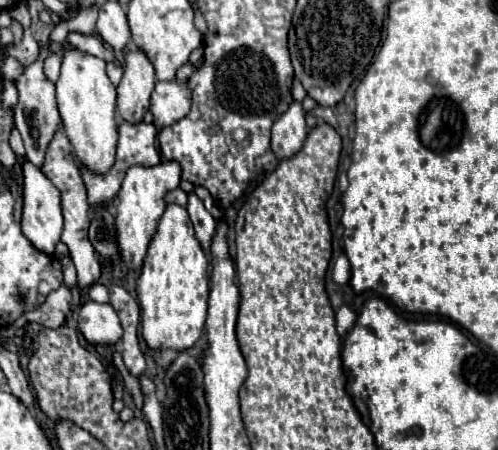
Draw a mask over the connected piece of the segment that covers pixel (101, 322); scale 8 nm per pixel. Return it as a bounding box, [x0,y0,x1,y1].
[79,300,123,346]

